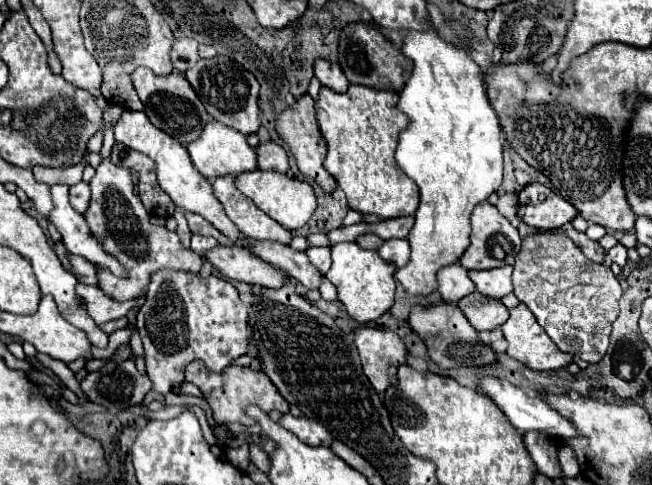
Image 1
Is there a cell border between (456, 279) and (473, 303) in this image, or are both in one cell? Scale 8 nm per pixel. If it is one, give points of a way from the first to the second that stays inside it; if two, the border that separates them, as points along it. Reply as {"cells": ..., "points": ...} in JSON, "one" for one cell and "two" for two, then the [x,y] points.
{"cells":"two","points":[[457,304],[462,298],[465,298],[466,296],[468,296],[468,294],[475,292],[477,289]]}

